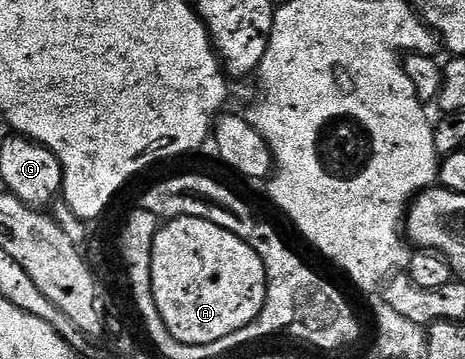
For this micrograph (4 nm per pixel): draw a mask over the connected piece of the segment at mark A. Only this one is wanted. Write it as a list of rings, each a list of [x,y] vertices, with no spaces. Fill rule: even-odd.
[[[195,217],[167,221],[159,228],[152,243],[152,295],[160,311],[160,319],[164,319],[164,327],[180,343],[216,343],[218,339],[247,327],[260,315],[265,293],[266,277],[260,255],[256,255],[244,239],[232,235],[232,231],[224,231],[224,227],[216,227],[216,223]]]

